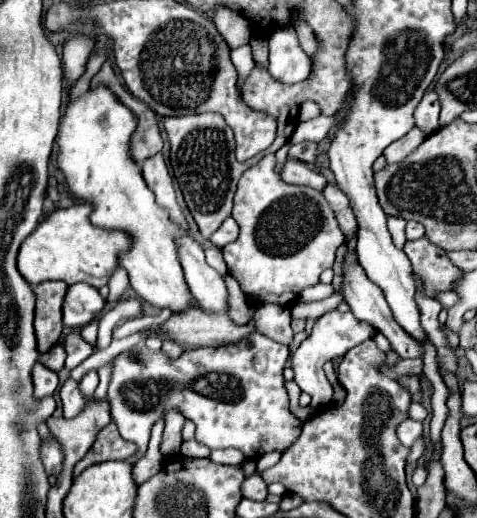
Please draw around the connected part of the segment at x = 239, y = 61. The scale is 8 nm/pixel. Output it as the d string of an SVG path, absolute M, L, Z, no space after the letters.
M241 46L241 48L235 48L231 50L231 60L239 72L239 84L247 78L249 74L249 68L253 68L253 56L251 56L251 46Z

